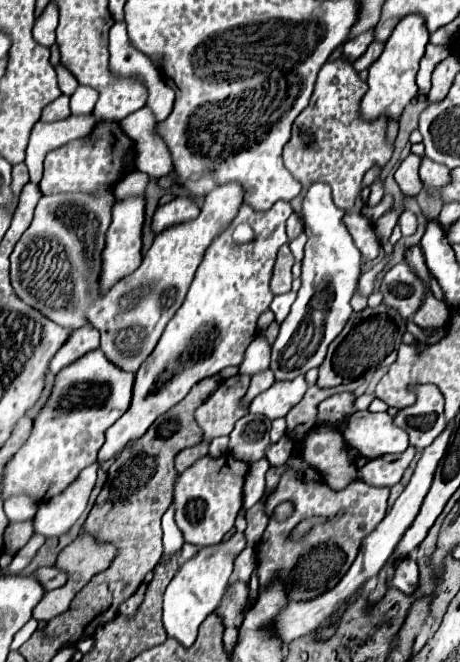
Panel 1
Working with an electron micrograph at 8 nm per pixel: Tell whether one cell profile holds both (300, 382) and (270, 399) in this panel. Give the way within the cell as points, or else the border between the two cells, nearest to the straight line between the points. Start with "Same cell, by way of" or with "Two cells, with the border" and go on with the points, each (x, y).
Same cell, by way of (285, 389), (274, 394)

